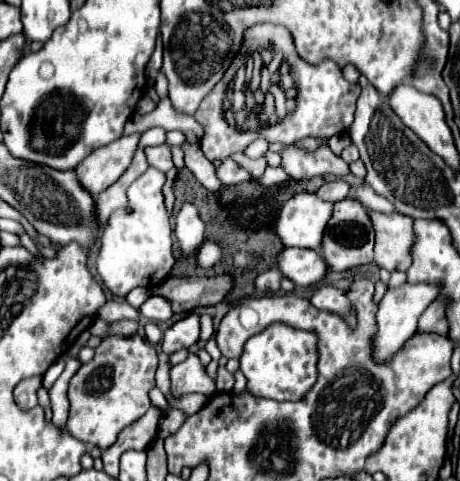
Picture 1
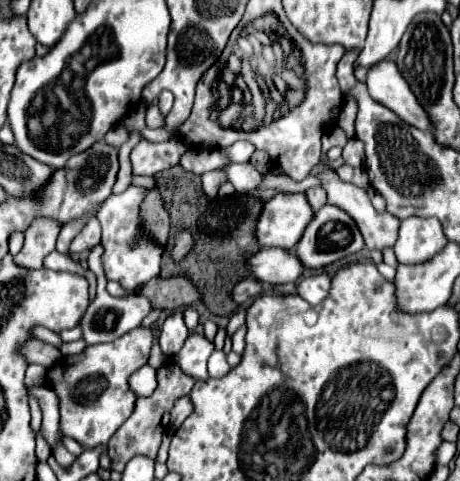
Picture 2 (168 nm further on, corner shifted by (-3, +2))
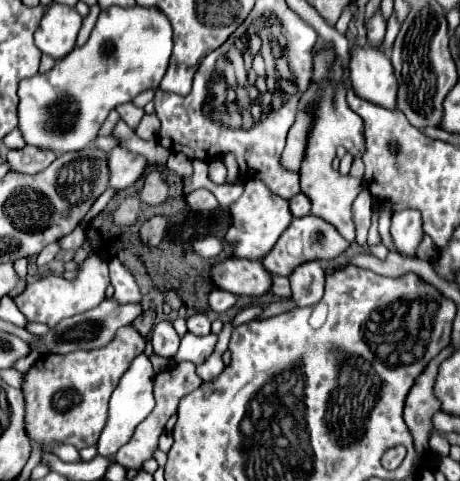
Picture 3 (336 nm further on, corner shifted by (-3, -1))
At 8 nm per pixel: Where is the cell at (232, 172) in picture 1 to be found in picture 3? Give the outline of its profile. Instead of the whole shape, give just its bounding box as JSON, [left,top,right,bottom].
[185,188,217,212]

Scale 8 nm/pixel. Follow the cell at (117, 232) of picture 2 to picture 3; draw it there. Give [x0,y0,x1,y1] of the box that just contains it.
[109,258,141,304]

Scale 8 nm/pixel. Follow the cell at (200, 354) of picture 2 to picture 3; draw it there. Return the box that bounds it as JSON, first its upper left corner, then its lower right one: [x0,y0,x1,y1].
[175,332,217,364]

